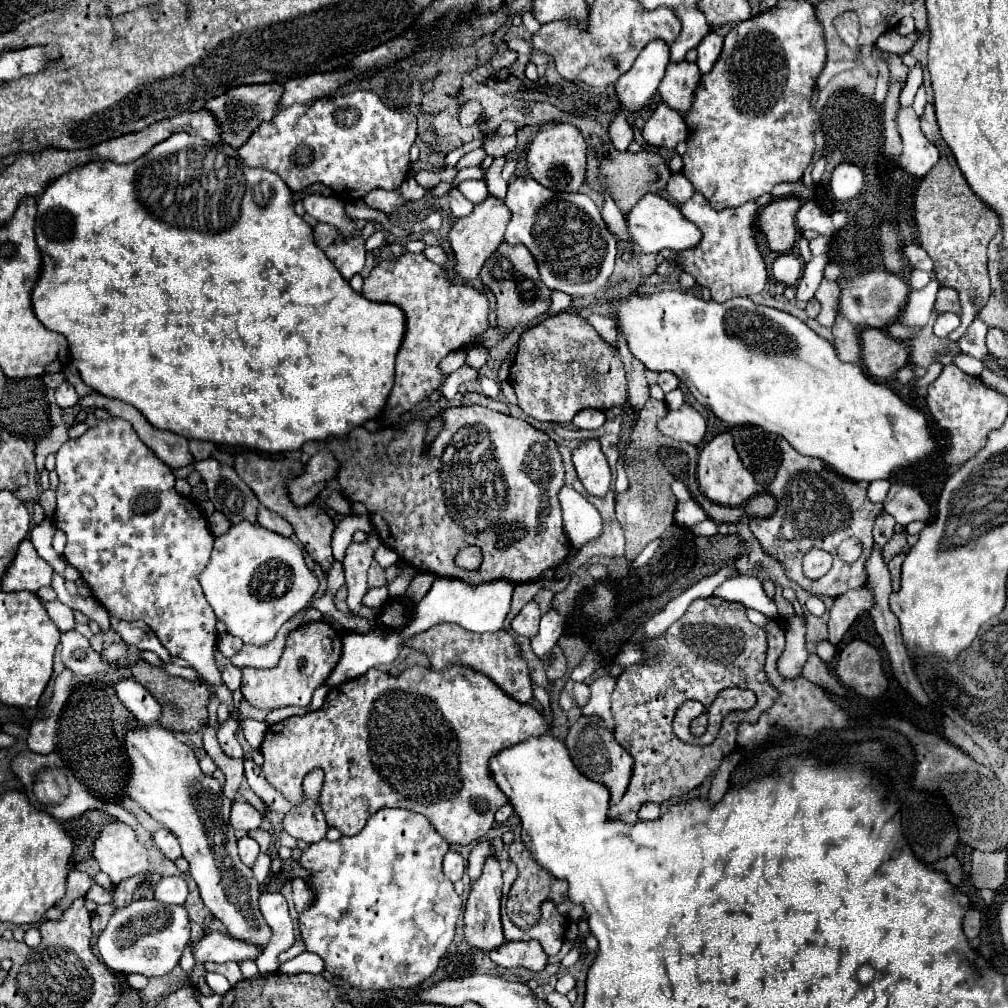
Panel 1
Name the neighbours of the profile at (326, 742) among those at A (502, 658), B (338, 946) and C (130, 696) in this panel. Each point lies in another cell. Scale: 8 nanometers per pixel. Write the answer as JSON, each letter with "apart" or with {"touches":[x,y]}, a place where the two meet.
{"A":{"touches":[482,674]},"B":{"touches":[402,808]},"C":"apart"}

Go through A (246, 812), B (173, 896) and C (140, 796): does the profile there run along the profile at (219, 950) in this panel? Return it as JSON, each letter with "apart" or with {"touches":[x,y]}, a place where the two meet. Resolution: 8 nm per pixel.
{"A":"apart","B":"apart","C":{"touches":[246,940]}}

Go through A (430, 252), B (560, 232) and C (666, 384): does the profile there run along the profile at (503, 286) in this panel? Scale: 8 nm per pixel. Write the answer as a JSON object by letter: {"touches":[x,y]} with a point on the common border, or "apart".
{"A":"apart","B":{"touches":[535,261]},"C":"apart"}

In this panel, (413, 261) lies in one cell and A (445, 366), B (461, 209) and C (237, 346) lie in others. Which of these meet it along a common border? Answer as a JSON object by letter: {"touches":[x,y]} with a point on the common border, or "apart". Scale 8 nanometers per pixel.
{"A":{"touches":[443,358]},"B":"apart","C":{"touches":[399,346]}}

